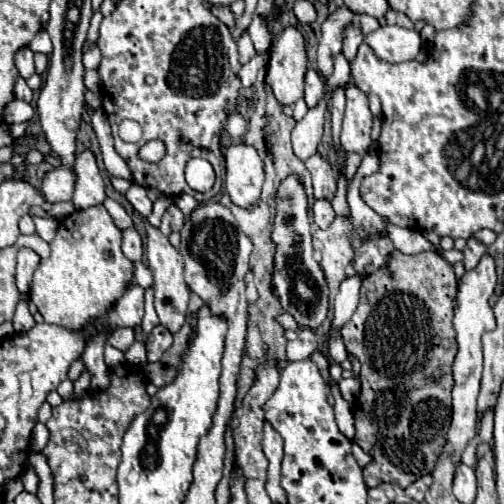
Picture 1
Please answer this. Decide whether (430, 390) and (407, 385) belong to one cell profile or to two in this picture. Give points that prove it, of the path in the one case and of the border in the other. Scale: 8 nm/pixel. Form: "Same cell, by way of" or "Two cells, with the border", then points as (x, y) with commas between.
Same cell, by way of (429, 387)

